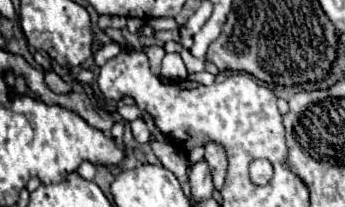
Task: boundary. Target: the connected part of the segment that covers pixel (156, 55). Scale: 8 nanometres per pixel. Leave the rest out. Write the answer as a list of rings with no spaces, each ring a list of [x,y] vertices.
[[[149,47],[149,51],[147,51],[147,55],[149,55],[149,63],[151,63],[151,71],[155,73],[155,75],[159,75],[159,69],[161,69],[161,59],[163,59],[163,55],[165,55],[165,49],[163,47]]]

